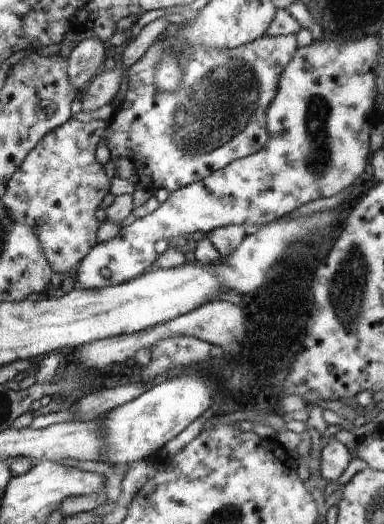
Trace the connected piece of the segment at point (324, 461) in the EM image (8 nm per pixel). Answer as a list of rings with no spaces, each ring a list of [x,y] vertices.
[[[333,434],[325,438],[323,444],[319,457],[322,478],[326,481],[337,481],[353,457],[349,450],[333,437]]]

